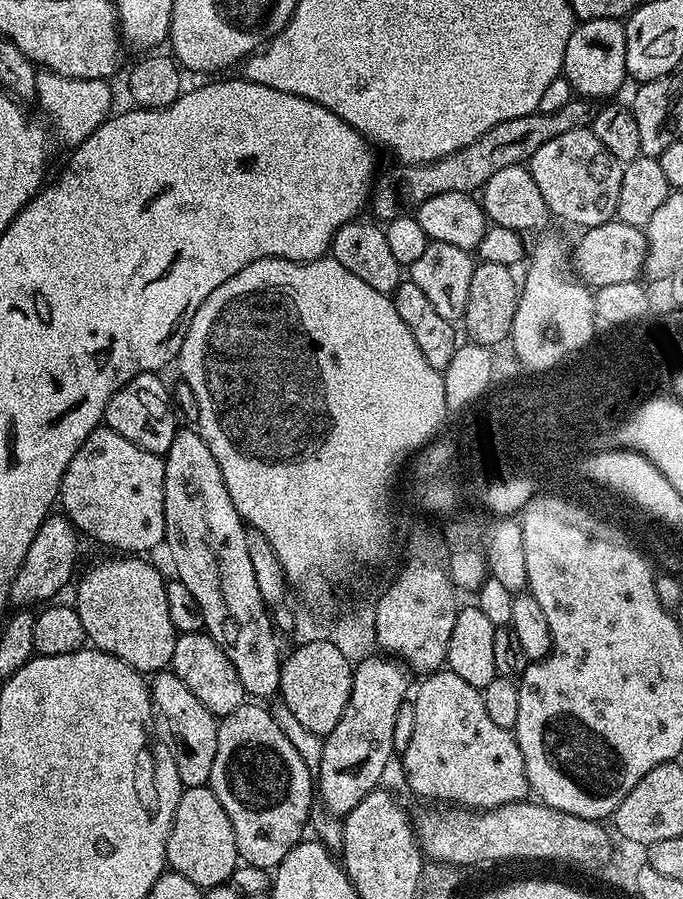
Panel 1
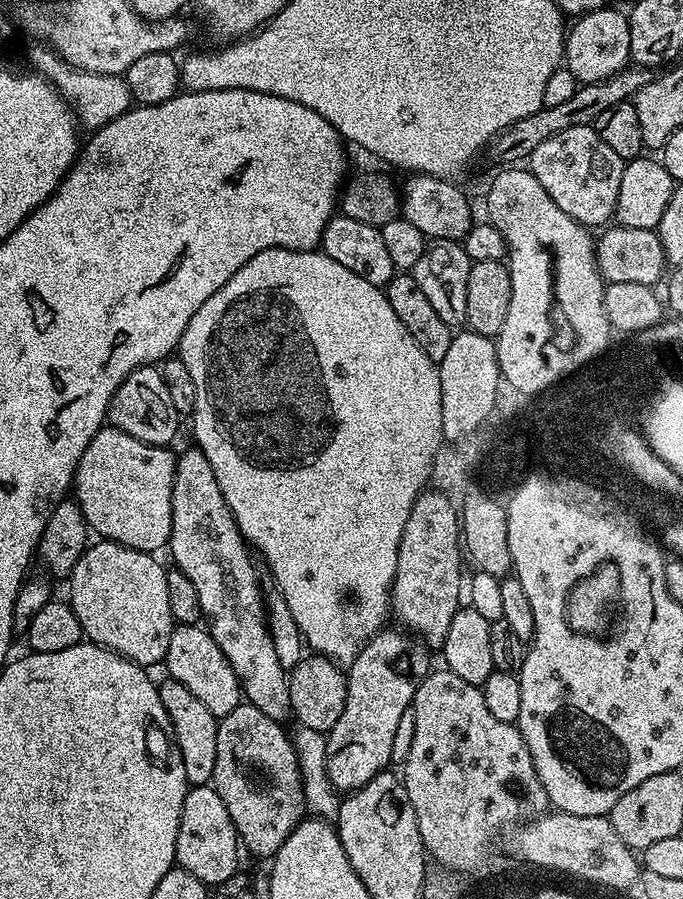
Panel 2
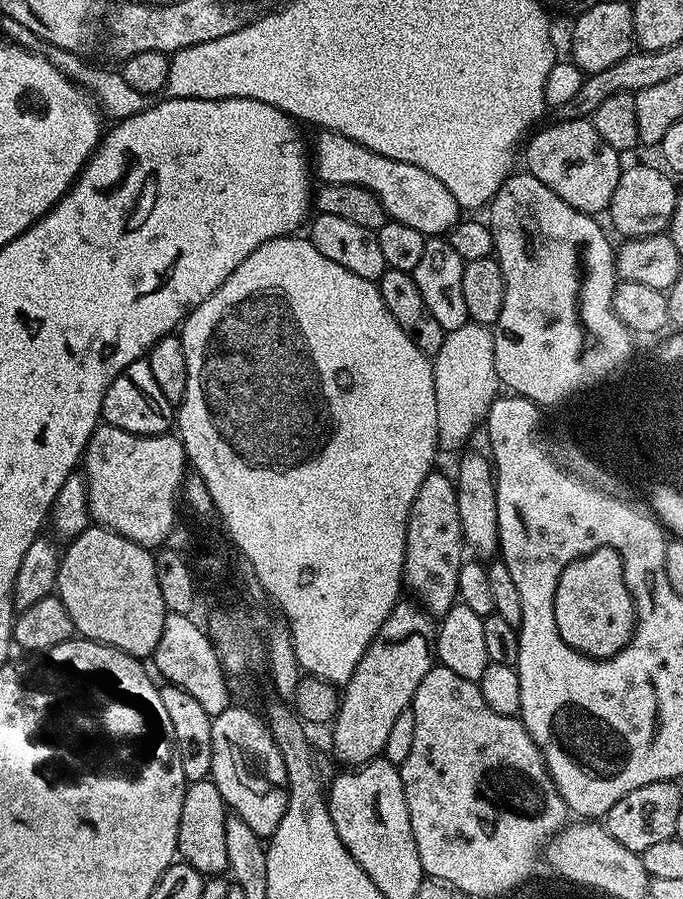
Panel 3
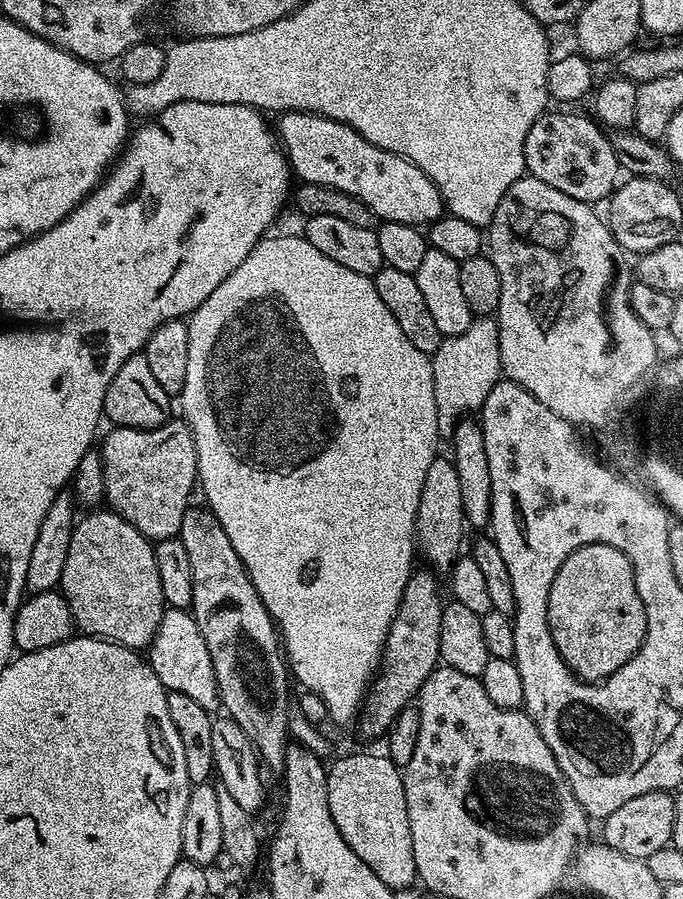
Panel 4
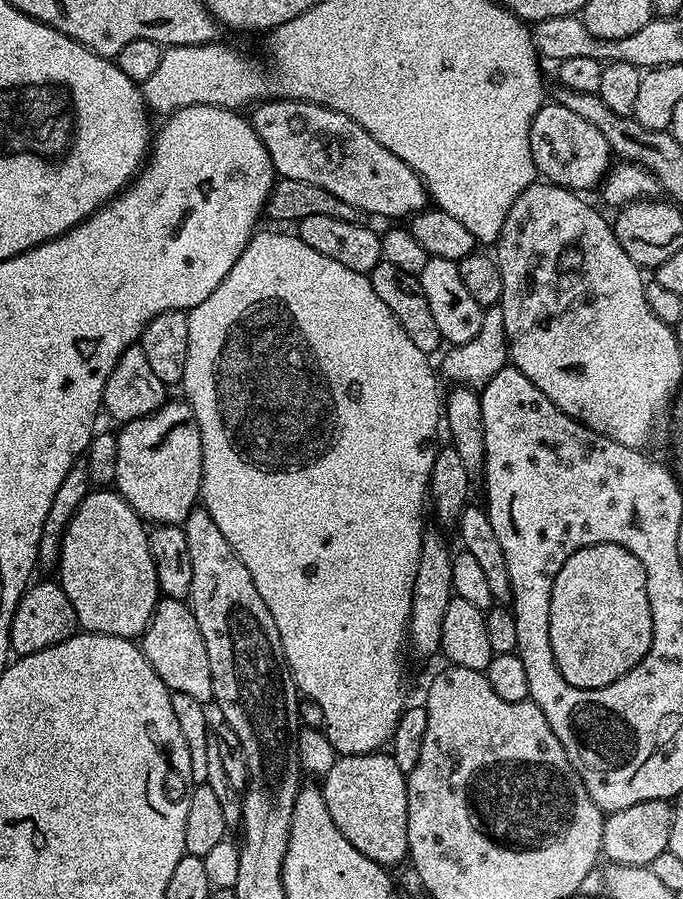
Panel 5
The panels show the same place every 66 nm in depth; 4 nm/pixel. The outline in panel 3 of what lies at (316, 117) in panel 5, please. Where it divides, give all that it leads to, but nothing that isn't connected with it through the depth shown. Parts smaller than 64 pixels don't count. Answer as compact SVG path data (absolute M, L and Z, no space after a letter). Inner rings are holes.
M320 130L316 134L316 145L310 148L310 160L315 175L320 175L319 179L323 183L357 184L370 190L378 202L382 202L389 220L402 222L402 226L411 226L425 238L443 237L451 232L454 225L460 223L462 209L454 194L450 194L450 190L446 190L446 186L442 186L434 174L426 174L426 170L410 166L410 162L398 162L382 154L374 154L374 150L336 132Z

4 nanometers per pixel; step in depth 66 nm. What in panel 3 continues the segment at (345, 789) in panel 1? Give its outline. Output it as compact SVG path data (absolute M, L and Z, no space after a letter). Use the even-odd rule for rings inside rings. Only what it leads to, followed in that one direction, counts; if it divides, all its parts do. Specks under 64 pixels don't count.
M404 598L392 607L392 613L382 622L378 634L370 642L366 654L362 654L362 662L354 670L354 674L343 685L340 706L336 709L336 719L331 721L332 752L344 766L359 766L375 760L386 746L386 738L390 738L390 729L398 714L410 707L414 694L418 690L418 682L426 678L426 674L434 667L434 641L436 628L429 613L423 611L419 603Z

